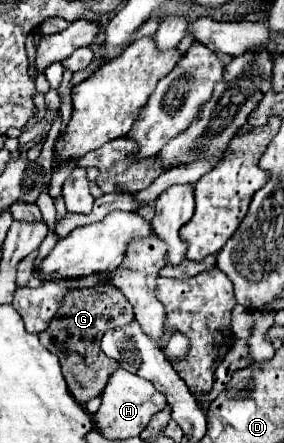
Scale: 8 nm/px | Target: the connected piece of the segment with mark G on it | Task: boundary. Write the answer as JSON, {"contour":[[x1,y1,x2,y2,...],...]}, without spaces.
{"contour":[[101,282,99,286,73,290,65,296,63,306,57,310,49,328,39,334,41,344,53,352,63,368,63,378,69,386,73,398,83,406,91,398,99,396,109,380,109,376,119,368,117,360,111,360,101,352,101,338,105,332,125,326,133,320,133,308,129,300,109,282]]}

